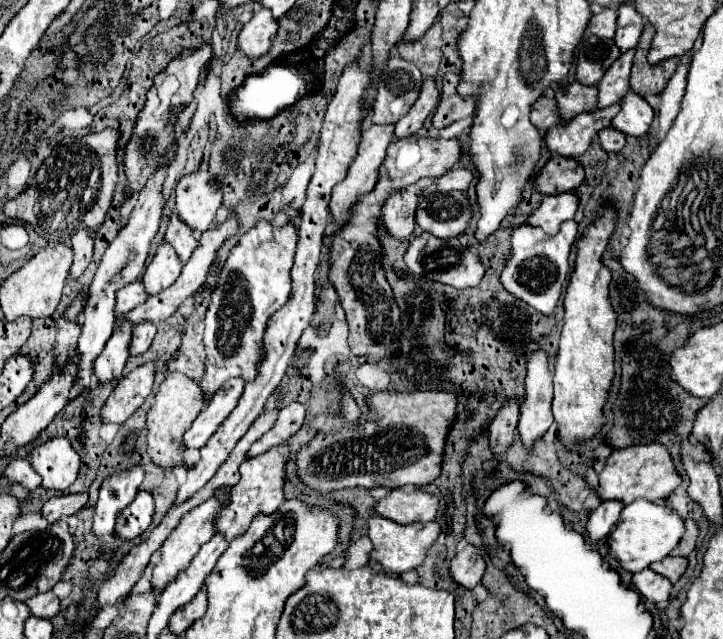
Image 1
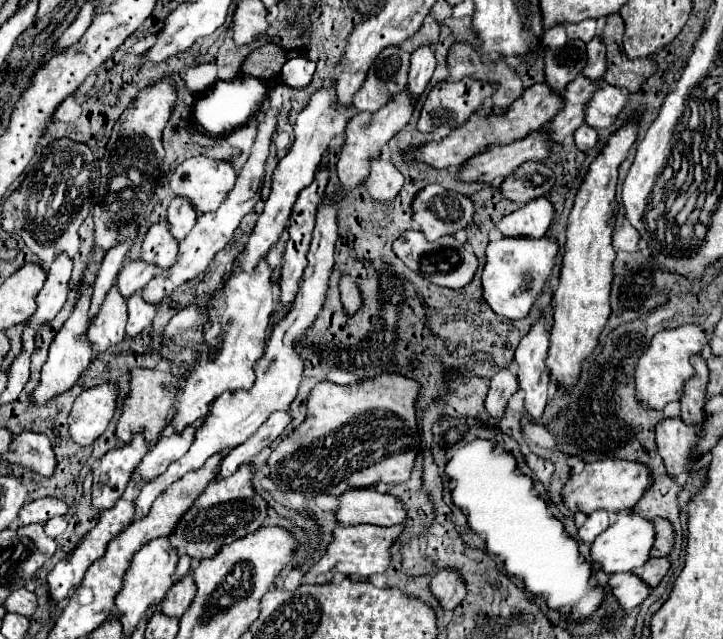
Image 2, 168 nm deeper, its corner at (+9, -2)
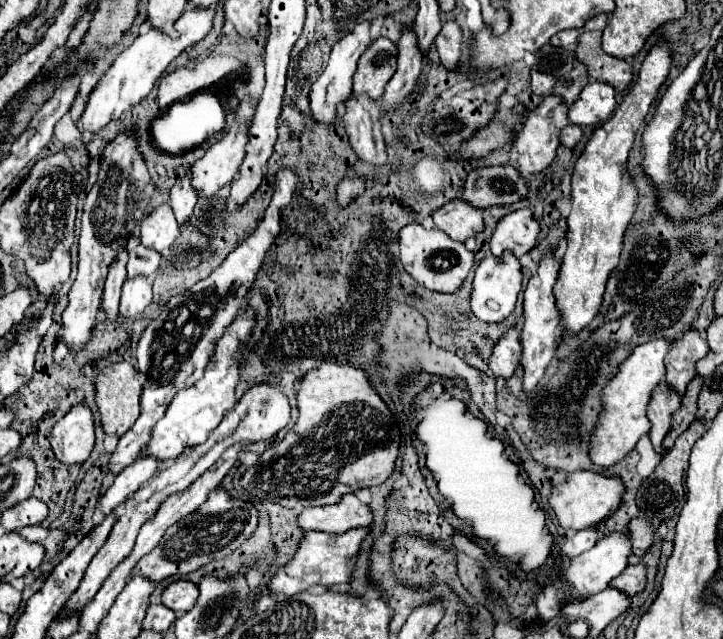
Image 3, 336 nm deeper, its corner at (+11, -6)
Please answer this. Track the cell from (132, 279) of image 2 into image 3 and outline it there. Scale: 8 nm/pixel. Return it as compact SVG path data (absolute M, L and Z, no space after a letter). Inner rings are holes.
M143 244L129 250L129 262L127 262L129 278L133 278L137 274L145 274L145 276L155 274L159 264L161 264L161 254L157 250L151 250Z

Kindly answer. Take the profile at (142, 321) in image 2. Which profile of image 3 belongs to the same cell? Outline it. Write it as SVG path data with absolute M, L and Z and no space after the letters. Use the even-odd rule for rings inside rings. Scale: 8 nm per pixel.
M143 274L127 278L121 294L121 308L119 314L123 316L135 316L141 314L149 302L151 302L151 280Z

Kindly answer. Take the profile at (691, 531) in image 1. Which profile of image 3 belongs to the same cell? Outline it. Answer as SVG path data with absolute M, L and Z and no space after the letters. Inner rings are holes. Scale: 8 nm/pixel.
M631 518L627 524L627 532L631 538L631 546L633 546L633 554L637 558L645 556L645 552L651 546L653 540L653 528L645 518Z

